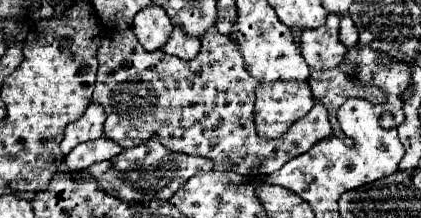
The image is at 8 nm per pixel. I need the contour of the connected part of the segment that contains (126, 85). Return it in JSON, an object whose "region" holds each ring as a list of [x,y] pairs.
{"region":[[[216,28],[204,34],[202,48],[194,60],[180,60],[168,56],[160,50],[146,52],[140,42],[134,38],[132,30],[122,30],[106,36],[98,48],[98,80],[94,86],[92,102],[106,108],[106,122],[104,122],[104,136],[110,140],[118,140],[124,148],[140,146],[150,138],[158,138],[162,146],[172,152],[202,156],[214,162],[216,171],[236,171],[249,177],[266,176],[280,170],[290,158],[308,152],[318,140],[324,140],[332,134],[329,115],[326,107],[314,98],[314,108],[298,120],[288,134],[280,140],[266,140],[256,134],[254,128],[254,90],[258,80],[254,80],[248,70],[244,68],[242,54],[234,40],[222,36]]]}

